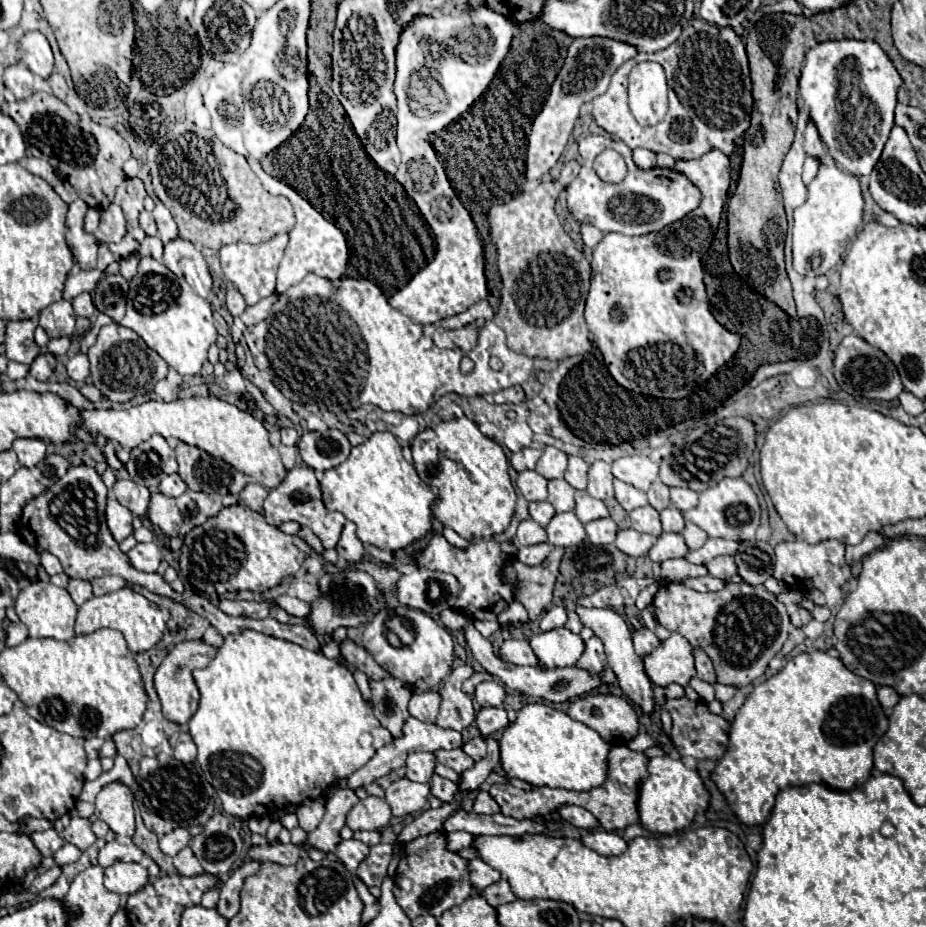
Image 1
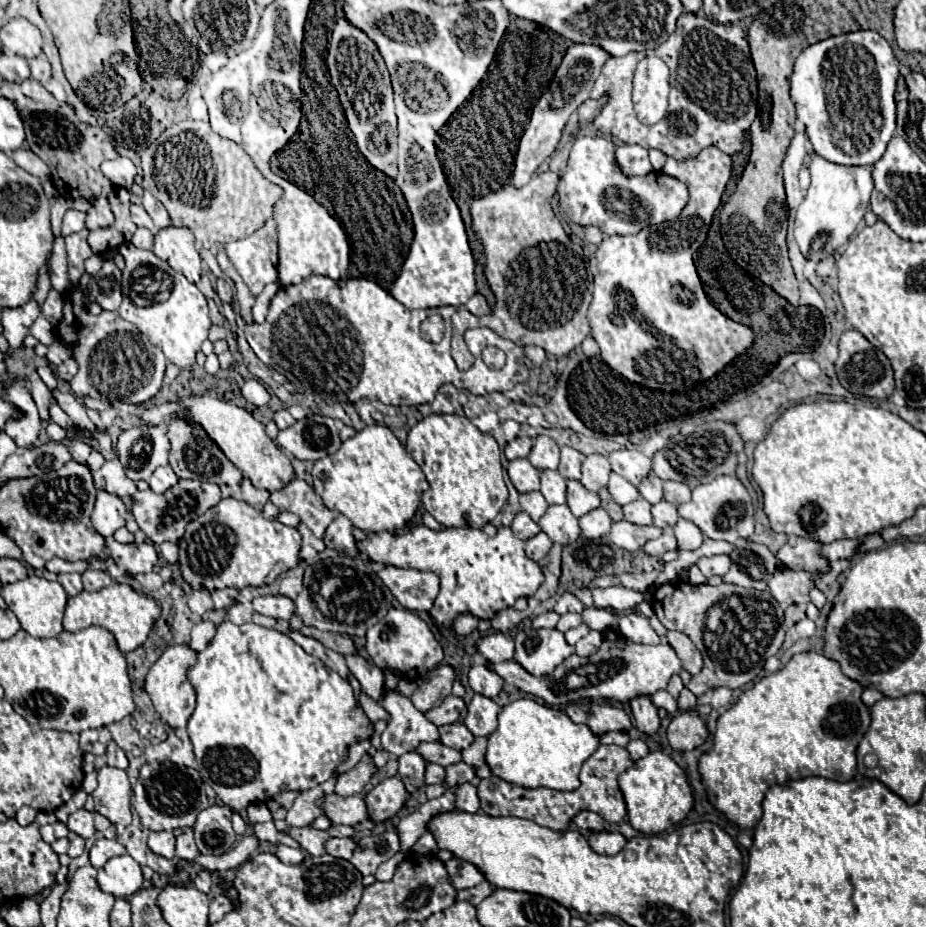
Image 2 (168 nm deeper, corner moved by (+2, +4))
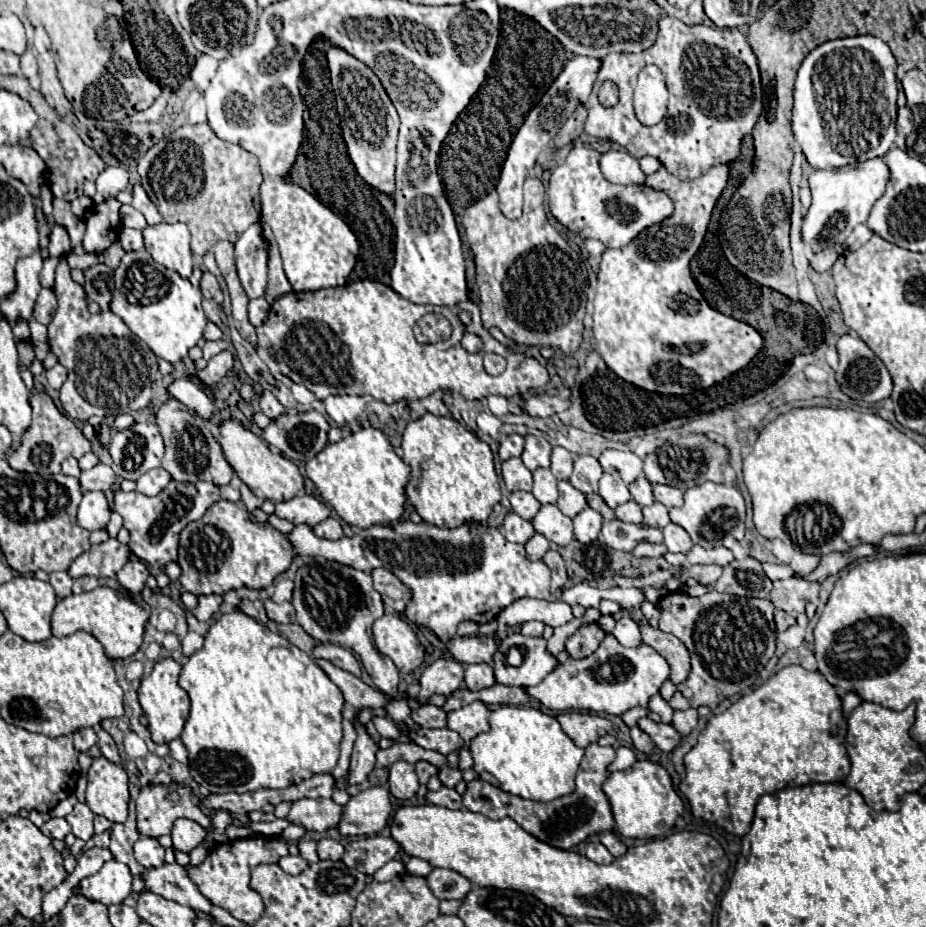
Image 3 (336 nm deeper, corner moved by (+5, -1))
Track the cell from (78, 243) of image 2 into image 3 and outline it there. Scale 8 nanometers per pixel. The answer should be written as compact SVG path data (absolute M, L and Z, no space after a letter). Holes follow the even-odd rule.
M61 259L55 269L53 291L59 307L49 323L49 347L69 371L67 381L59 389L61 409L73 421L87 421L91 415L105 417L147 407L153 397L151 383L157 379L155 353L141 339L135 339L129 327L111 311L89 313L85 291L71 279L71 267L65 259Z

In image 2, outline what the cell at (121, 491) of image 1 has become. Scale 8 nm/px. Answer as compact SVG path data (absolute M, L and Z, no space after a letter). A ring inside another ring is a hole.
M108 460L98 472L92 472L94 476L94 484L104 488L106 492L114 494L114 496L132 496L138 488L136 484L124 474L122 464L118 460Z

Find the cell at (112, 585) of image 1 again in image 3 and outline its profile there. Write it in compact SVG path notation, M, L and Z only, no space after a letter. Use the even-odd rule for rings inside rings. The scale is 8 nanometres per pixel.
M79 577L73 581L73 593L81 593L81 591L91 591L99 587L99 579L97 577Z

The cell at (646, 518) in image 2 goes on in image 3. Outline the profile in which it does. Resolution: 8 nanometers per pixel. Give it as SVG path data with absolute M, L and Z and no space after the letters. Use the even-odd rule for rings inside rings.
M627 501L627 503L623 503L623 505L619 505L617 509L615 509L615 515L617 515L617 519L621 519L621 521L627 521L627 523L641 523L641 507L635 503L635 501Z

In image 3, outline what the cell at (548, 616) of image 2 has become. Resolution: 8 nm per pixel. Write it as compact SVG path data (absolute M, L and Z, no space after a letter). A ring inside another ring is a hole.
M529 621L529 623L523 623L523 625L521 625L521 633L527 635L527 637L541 637L543 627L545 627L545 625L539 623L539 621Z

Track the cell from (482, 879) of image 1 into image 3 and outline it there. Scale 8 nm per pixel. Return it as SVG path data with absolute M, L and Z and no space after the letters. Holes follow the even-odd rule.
M433 869L425 879L437 899L463 899L471 889L471 881L451 869Z

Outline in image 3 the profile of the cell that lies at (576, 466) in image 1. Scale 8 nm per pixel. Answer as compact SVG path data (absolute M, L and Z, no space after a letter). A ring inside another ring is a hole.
M553 447L551 451L551 473L557 479L569 479L573 467L573 455L563 447Z

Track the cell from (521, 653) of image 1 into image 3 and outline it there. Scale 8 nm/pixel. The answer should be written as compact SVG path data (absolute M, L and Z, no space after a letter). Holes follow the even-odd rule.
M451 637L447 643L447 651L455 661L461 663L491 663L493 653L497 651L497 643L493 637Z

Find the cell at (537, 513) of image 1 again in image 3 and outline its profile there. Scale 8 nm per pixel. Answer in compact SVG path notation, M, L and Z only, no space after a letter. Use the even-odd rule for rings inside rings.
M513 491L509 501L511 501L513 511L519 517L527 519L527 521L531 521L535 517L535 513L539 511L539 507L541 507L541 503L535 503L535 497L531 493L527 493L527 491Z

